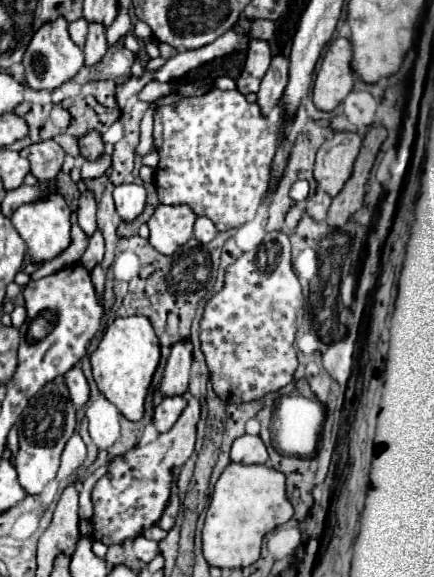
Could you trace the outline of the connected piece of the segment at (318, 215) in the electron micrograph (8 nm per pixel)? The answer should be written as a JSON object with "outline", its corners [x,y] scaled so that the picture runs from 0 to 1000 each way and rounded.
{"outline":[[[730,331],[712,348],[707,348],[707,373],[721,376],[726,383],[744,383],[753,373],[753,362],[763,355],[763,341],[744,331]]]}

